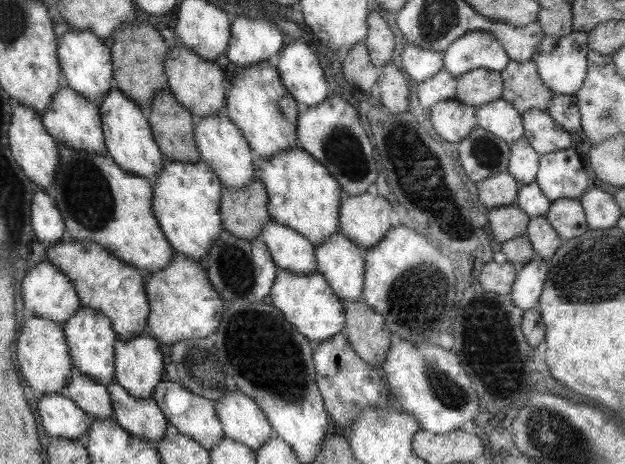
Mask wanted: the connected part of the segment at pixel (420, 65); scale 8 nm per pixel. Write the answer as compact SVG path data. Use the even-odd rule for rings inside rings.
M412 43L405 44L400 62L409 78L418 84L434 77L444 65L440 52L422 49Z

